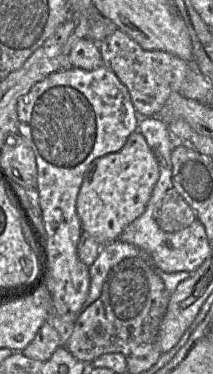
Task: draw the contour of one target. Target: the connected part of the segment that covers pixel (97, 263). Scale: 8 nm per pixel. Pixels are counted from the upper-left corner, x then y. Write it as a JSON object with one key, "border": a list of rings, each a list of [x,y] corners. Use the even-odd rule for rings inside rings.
{"border":[[[120,240],[102,245],[98,257],[89,266],[90,288],[83,309],[100,297],[109,271],[123,259],[131,257],[148,258],[143,250]]]}

